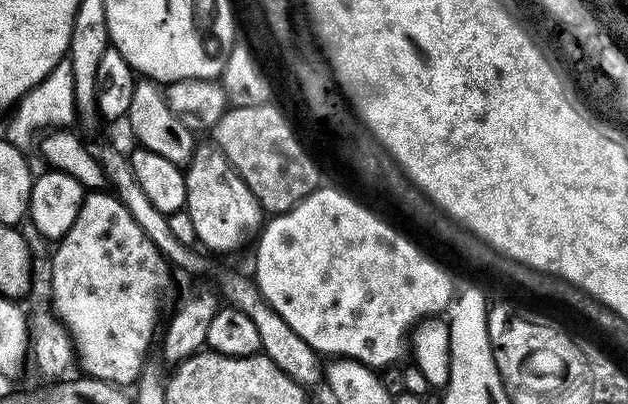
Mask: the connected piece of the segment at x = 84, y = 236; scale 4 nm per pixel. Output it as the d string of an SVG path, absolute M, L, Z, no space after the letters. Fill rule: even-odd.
M84 193L73 228L58 239L59 247L51 258L51 302L54 313L71 335L78 365L83 365L82 373L127 388L138 378L152 349L151 337L159 318L159 293L167 286L169 266L123 202L114 193L107 193Z

